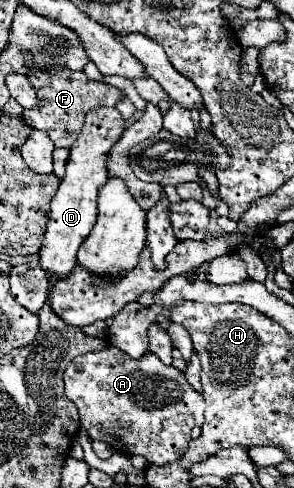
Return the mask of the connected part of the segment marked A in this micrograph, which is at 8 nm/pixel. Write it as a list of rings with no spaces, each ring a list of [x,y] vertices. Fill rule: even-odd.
[[[107,346],[101,352],[91,352],[85,356],[77,356],[65,370],[65,394],[77,406],[81,416],[81,426],[89,432],[91,440],[101,440],[111,448],[123,454],[139,454],[149,464],[169,464],[177,462],[181,454],[187,450],[191,440],[191,428],[203,424],[205,402],[203,396],[185,380],[183,372],[165,366],[153,352],[143,354],[141,358],[131,358],[123,350],[115,346]]]

